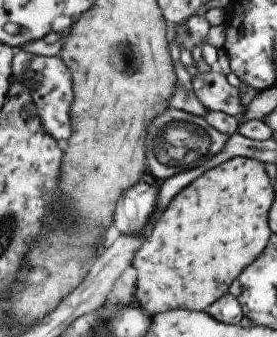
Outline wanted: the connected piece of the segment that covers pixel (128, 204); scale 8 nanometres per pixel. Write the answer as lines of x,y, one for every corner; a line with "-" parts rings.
137,182
129,189
125,189
123,193
119,195
116,199
115,209
113,209
113,219
112,223
115,226
115,229
119,231
121,235
135,235
139,233
141,225
145,225
151,217
151,213
155,211
155,199
157,199
157,186
158,182
150,185
149,183

